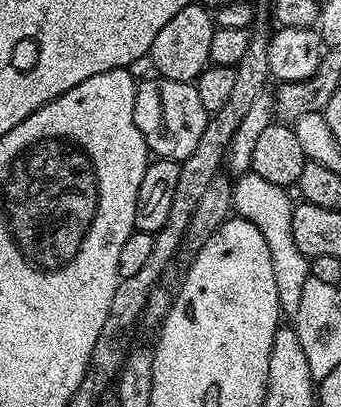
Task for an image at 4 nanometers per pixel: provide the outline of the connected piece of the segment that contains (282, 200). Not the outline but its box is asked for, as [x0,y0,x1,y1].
[233,172,311,314]

